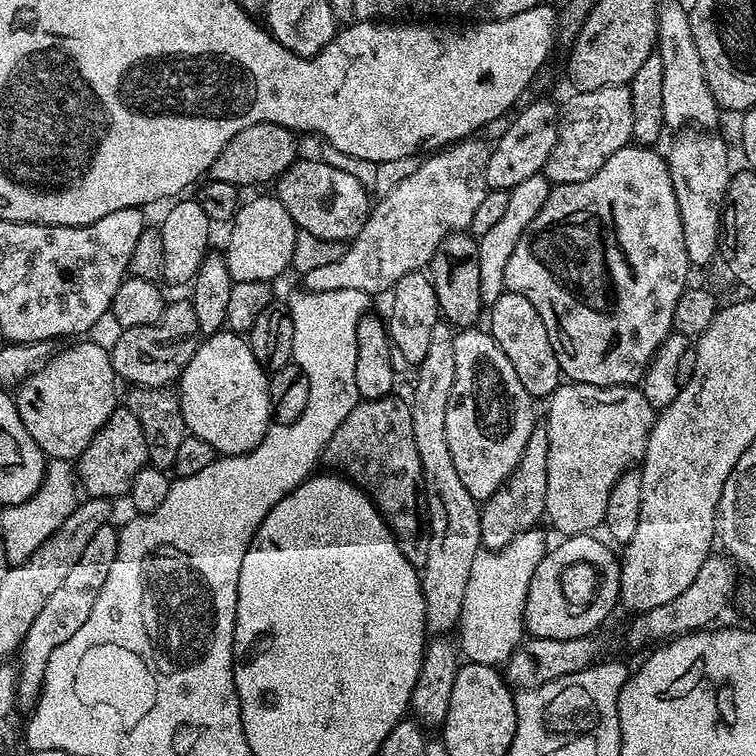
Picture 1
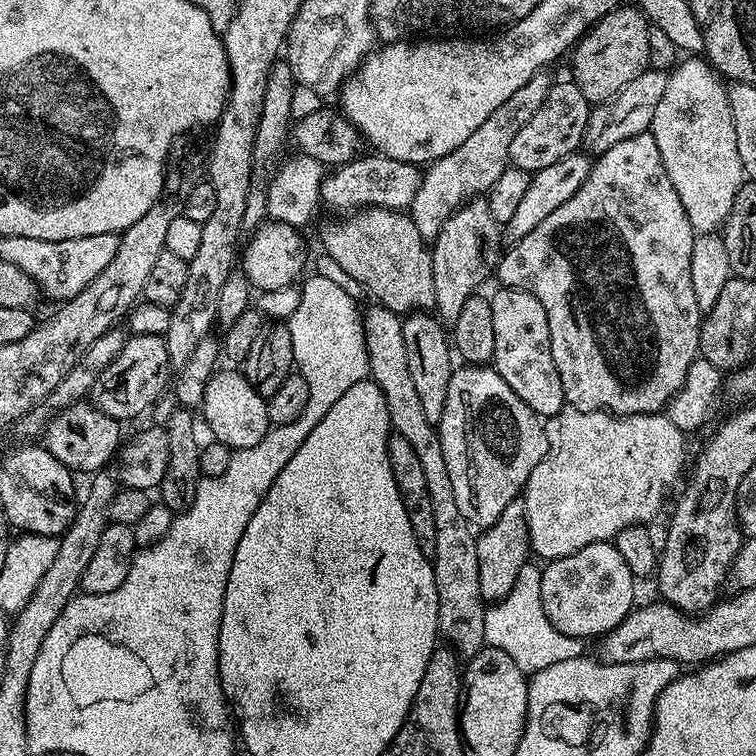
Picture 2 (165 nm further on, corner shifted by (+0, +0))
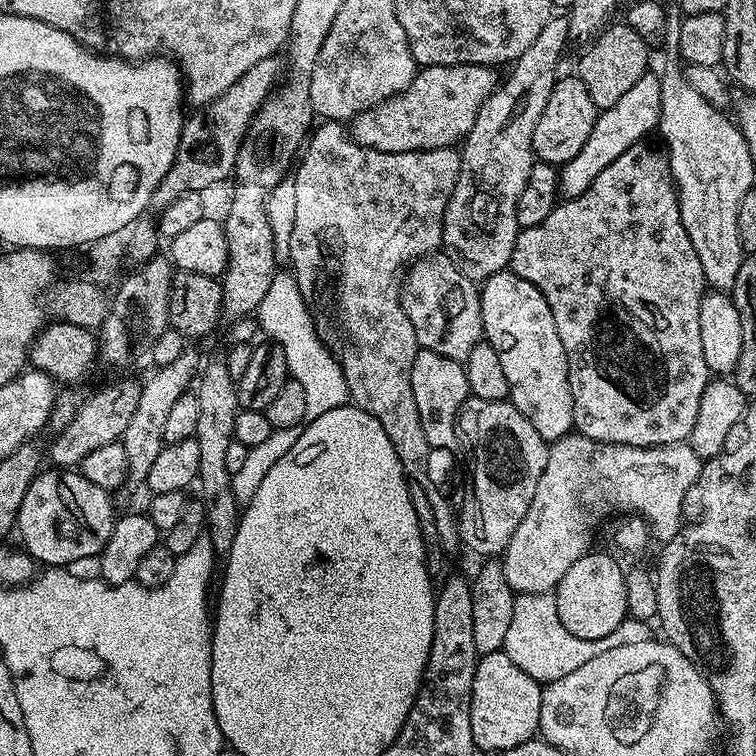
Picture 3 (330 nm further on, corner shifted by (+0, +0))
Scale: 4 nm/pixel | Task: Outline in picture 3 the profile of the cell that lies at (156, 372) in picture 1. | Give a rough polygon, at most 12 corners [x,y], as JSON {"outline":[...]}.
{"outline":[[141,381],[110,384],[81,403],[52,444],[72,470],[123,437]]}

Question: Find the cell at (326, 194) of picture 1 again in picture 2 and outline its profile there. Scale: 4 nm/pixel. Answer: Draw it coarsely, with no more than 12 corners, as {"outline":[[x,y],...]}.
{"outline":[[361,208],[323,251],[397,314],[434,305],[430,244],[410,215]]}

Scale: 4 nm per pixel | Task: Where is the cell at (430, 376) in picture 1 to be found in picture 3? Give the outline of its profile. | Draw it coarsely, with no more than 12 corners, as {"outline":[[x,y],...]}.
{"outline":[[553,15],[462,141],[443,247],[512,263],[534,126],[569,47]]}

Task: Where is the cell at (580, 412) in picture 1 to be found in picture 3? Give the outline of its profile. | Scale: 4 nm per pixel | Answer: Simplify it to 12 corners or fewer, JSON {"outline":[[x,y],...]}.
{"outline":[[551,441],[502,553],[513,593],[552,592],[620,504],[675,541],[700,456]]}

